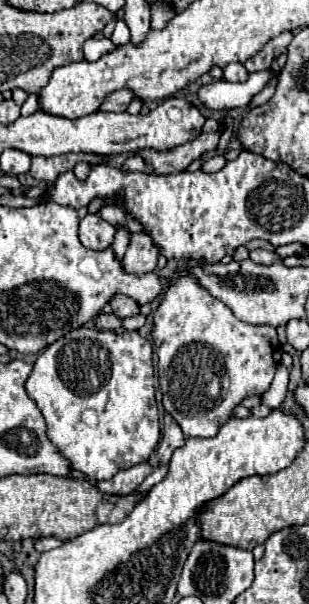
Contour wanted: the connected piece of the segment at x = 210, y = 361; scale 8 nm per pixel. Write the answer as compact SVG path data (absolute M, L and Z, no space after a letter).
M189 259L187 265L185 265L183 269L179 269L179 271L171 277L171 283L169 283L167 291L163 293L163 299L161 299L159 307L153 311L153 331L151 331L153 339L157 339L155 345L159 345L159 349L157 349L157 357L159 357L159 385L161 385L159 389L161 389L161 393L163 393L163 407L165 407L165 411L177 421L177 425L181 427L181 431L183 431L185 437L213 437L213 435L217 435L217 431L221 429L221 425L225 425L225 423L233 417L235 407L241 405L243 399L247 399L247 397L251 397L251 395L263 395L263 393L269 389L269 385L271 385L271 381L273 381L273 375L275 375L275 369L277 369L277 365L279 365L279 361L281 361L281 355L283 355L283 349L281 349L281 345L279 345L279 339L277 339L277 333L275 333L273 327L269 327L269 325L249 325L249 323L239 321L225 303L221 303L219 299L215 299L215 297L193 277L191 269L195 269L195 267L199 267L199 265L205 265L205 259Z

